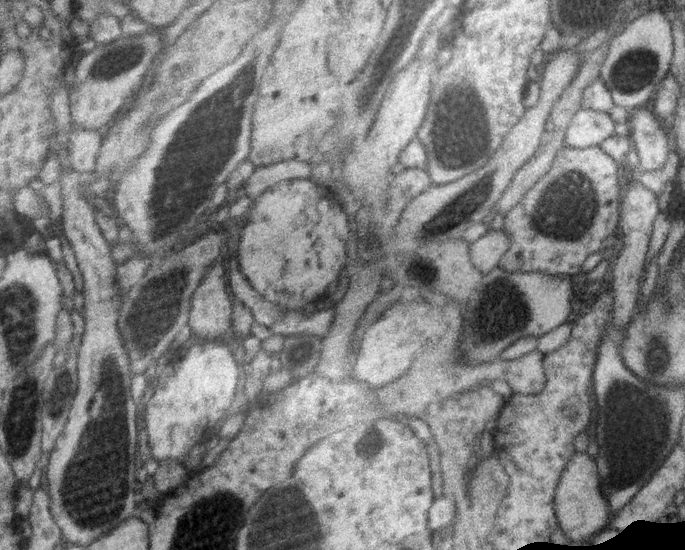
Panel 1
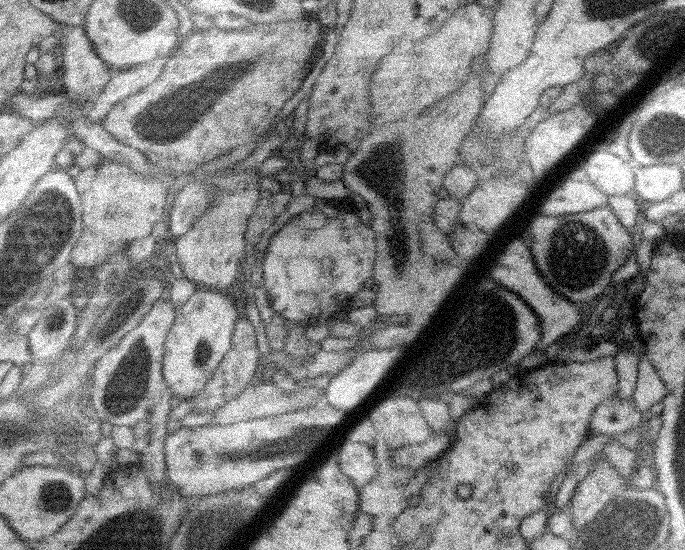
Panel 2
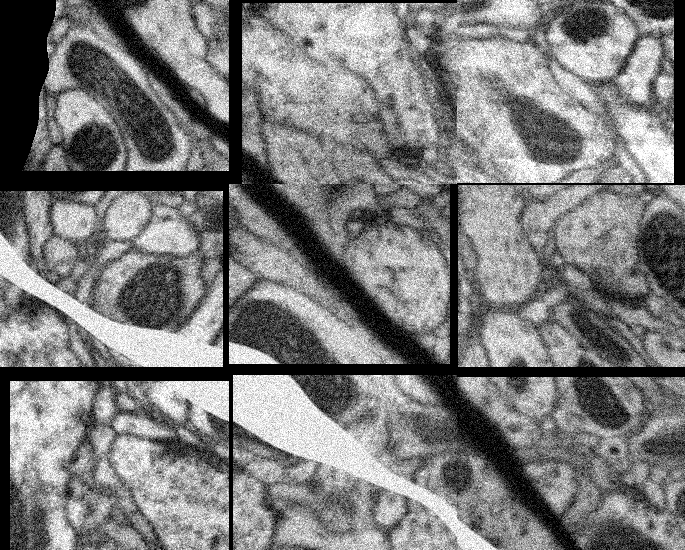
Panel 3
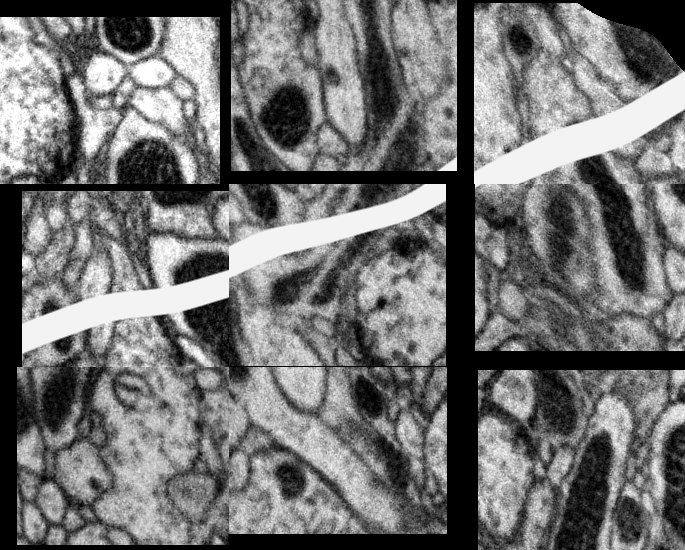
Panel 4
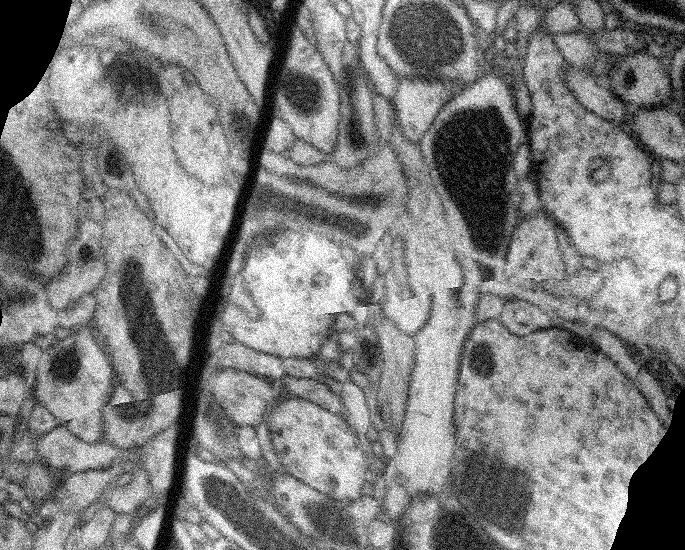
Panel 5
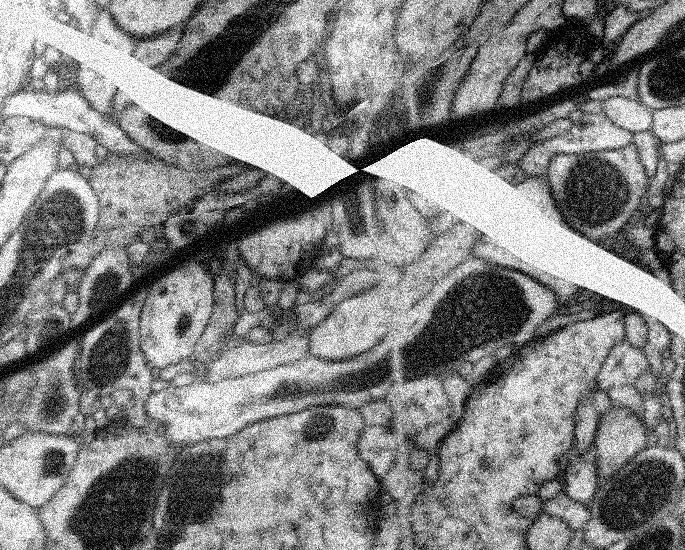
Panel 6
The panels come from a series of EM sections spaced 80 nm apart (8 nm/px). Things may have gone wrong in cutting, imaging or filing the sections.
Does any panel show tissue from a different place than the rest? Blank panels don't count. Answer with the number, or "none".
none

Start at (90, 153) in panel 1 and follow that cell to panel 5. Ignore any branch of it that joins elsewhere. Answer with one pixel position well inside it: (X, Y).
(84, 426)

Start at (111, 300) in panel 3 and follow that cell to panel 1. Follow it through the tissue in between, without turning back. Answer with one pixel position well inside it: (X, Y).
(563, 219)

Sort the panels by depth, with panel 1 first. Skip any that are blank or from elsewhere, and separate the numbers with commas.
1, 4, 5, 6, 2, 3

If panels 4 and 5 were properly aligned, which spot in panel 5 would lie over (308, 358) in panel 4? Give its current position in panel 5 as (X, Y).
(415, 268)

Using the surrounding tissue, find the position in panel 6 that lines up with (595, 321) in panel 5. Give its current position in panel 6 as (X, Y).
(402, 518)

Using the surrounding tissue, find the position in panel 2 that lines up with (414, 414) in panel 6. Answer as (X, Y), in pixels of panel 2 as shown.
(396, 436)

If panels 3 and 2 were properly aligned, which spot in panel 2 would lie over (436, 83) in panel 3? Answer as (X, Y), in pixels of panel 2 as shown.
(309, 72)

